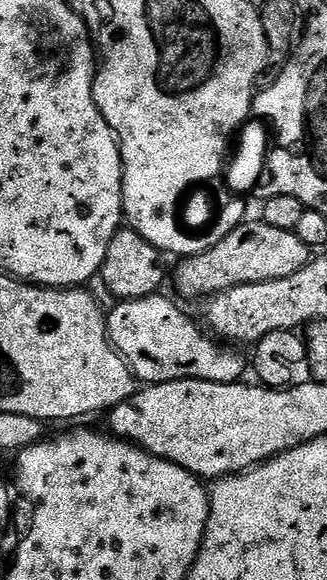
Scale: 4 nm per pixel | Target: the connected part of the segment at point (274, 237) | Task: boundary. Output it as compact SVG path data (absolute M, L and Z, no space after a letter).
M260 218L251 220L230 230L230 234L210 246L210 250L183 257L177 263L180 265L176 268L176 288L186 299L199 301L234 286L290 278L290 274L298 274L298 270L307 266L310 249L296 231L278 230Z

